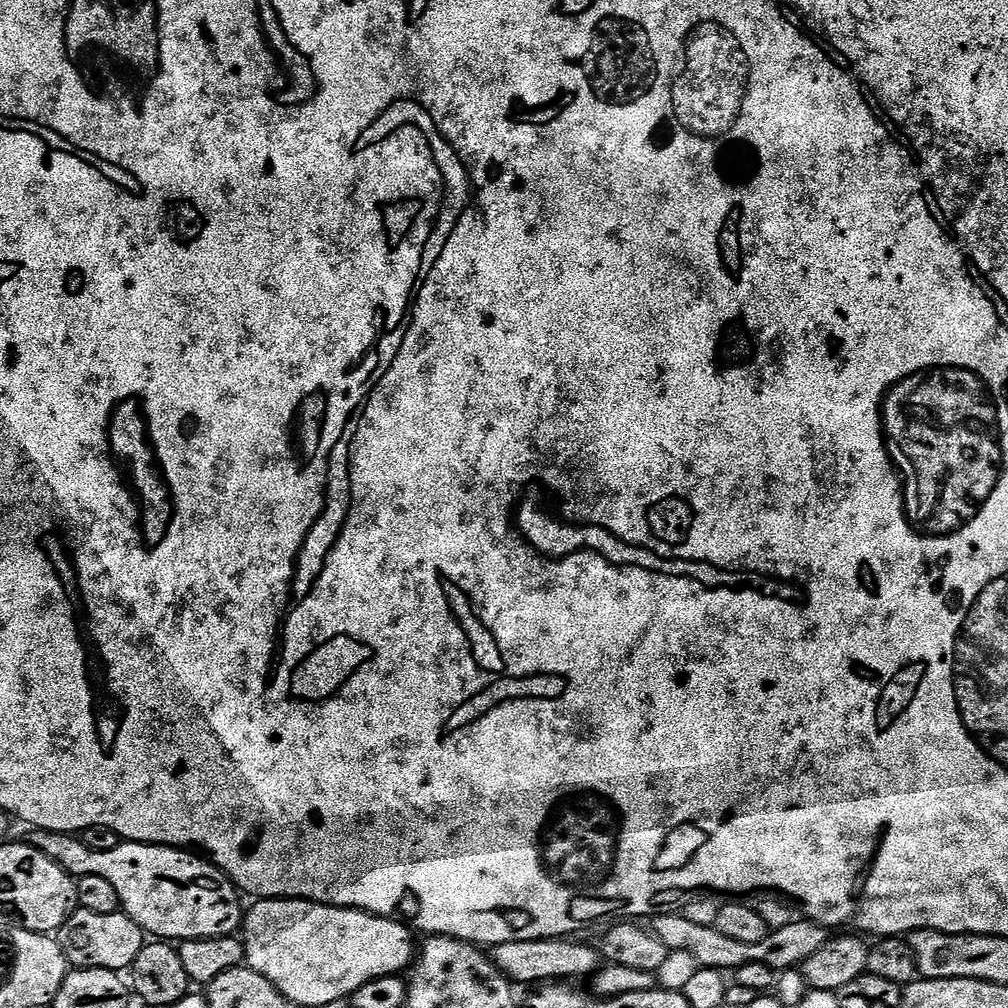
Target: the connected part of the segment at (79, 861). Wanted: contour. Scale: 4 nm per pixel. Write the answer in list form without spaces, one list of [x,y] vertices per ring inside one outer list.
[[[32,830],[29,833],[27,843],[58,862],[73,878],[90,874],[107,878],[114,885],[123,912],[149,937],[183,942],[231,936],[241,931],[245,914],[245,909],[240,908],[241,893],[227,874],[203,855],[165,848],[163,844],[131,842],[121,842],[114,850],[90,850],[90,846],[66,832]]]

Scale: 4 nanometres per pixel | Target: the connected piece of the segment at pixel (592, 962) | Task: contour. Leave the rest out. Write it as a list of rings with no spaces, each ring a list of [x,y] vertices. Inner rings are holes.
[[[553,938],[551,940],[523,940],[502,942],[490,952],[498,970],[513,985],[541,982],[576,982],[579,976],[591,977],[601,967],[602,957],[595,947],[583,944],[580,938]]]

